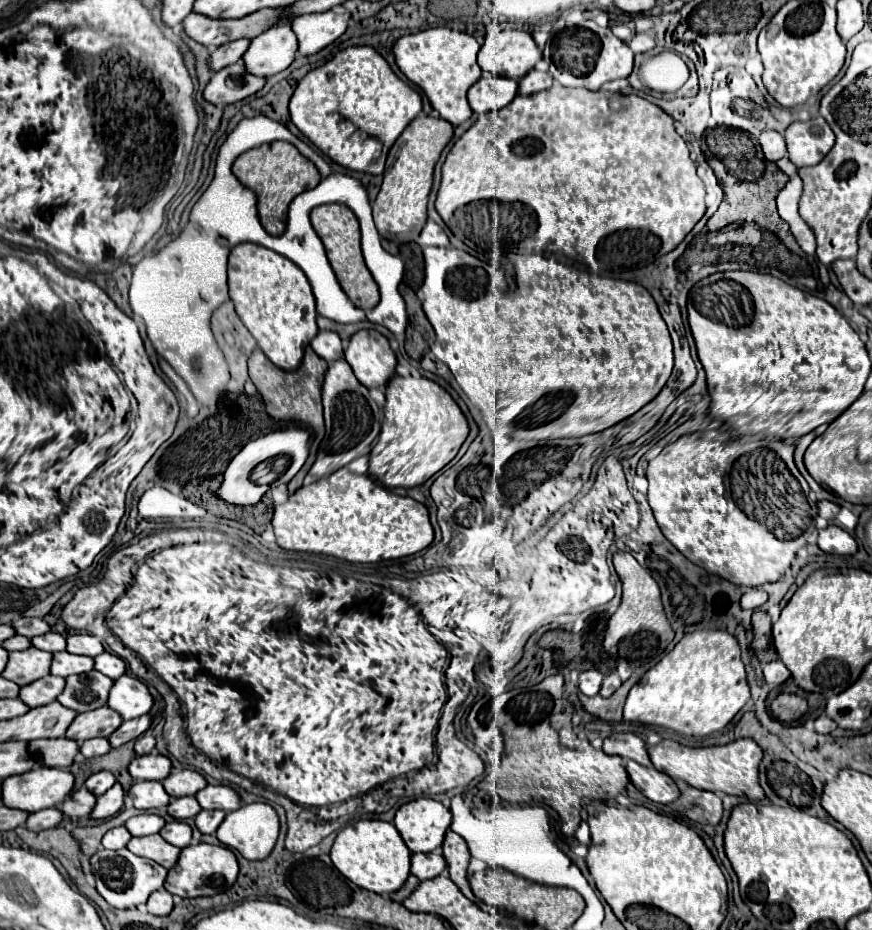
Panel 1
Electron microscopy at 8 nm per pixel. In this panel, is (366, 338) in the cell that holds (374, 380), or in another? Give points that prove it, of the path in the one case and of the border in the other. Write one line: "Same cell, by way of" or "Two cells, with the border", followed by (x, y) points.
Same cell, by way of (369, 364)

